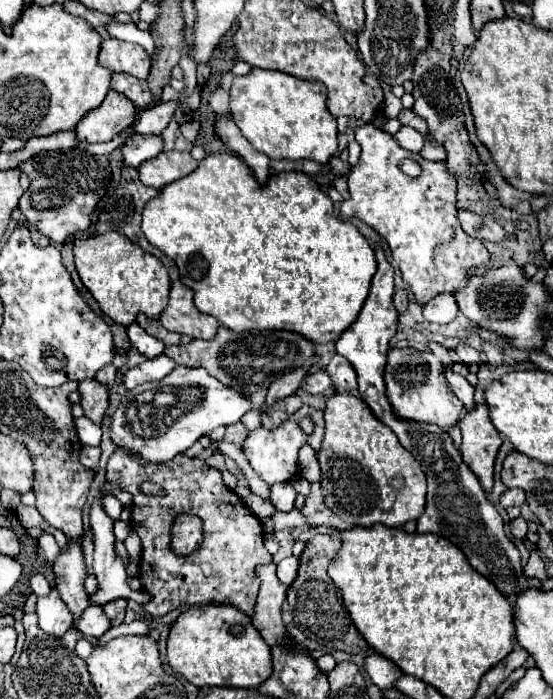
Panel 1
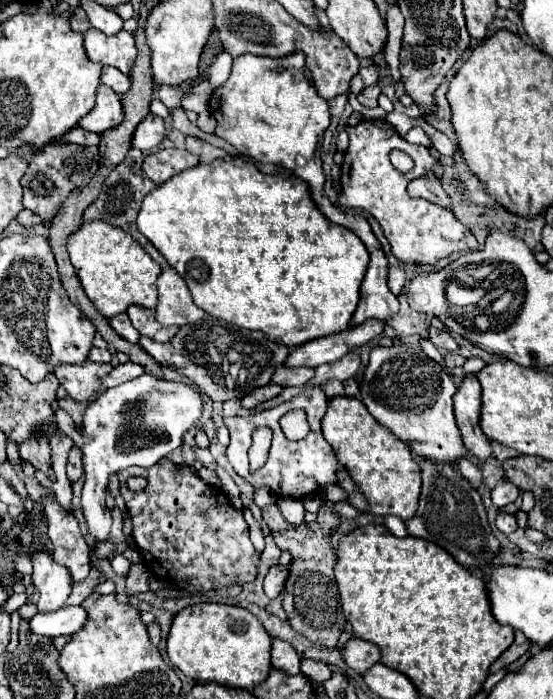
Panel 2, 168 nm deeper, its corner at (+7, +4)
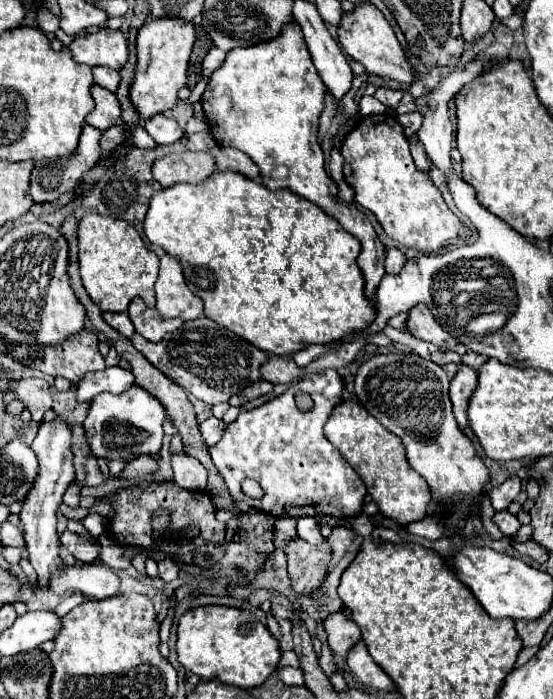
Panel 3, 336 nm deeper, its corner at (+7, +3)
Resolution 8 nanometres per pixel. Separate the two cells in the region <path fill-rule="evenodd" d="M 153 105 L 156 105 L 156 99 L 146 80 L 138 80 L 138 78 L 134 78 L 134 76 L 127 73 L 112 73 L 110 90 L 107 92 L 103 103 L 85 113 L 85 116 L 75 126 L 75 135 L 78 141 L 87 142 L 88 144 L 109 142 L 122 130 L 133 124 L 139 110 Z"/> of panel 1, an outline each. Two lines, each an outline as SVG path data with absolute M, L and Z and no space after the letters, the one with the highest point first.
M112 73L110 89L129 98L130 102L133 102L133 105L136 106L137 111L156 105L156 99L152 90L149 89L148 82L138 80L131 74Z
M110 89L103 103L81 118L75 126L75 135L78 141L88 144L109 142L133 124L137 112L129 98Z

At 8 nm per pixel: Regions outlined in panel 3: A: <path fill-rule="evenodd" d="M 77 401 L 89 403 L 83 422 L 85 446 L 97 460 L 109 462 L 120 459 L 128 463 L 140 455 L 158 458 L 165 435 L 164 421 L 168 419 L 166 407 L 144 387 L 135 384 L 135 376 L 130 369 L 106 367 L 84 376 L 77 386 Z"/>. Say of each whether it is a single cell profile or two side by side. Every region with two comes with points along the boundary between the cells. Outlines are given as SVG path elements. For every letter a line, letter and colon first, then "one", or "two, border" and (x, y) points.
A: two, border (134, 384), (120, 393), (103, 391), (90, 404)

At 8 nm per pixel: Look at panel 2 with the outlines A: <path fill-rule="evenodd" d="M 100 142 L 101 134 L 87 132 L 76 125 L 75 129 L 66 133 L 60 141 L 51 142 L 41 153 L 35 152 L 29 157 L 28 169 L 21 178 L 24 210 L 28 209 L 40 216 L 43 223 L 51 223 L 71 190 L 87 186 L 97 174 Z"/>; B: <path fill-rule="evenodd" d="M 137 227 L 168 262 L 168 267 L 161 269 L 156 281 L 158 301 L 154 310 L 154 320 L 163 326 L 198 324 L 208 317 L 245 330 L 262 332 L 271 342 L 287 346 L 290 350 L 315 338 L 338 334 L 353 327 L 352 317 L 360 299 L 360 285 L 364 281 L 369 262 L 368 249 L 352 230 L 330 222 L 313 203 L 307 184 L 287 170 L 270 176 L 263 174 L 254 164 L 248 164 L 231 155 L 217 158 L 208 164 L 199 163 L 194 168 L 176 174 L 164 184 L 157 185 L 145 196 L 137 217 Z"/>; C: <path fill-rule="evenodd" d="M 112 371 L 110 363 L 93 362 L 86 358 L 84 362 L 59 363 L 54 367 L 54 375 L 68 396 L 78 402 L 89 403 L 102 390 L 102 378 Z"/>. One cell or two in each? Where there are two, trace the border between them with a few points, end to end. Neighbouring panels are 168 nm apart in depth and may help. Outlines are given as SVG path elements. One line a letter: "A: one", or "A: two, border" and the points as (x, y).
A: two, border (59, 141), (79, 143), (98, 145)
B: two, border (168, 265), (182, 278), (191, 299), (207, 316)
C: one

